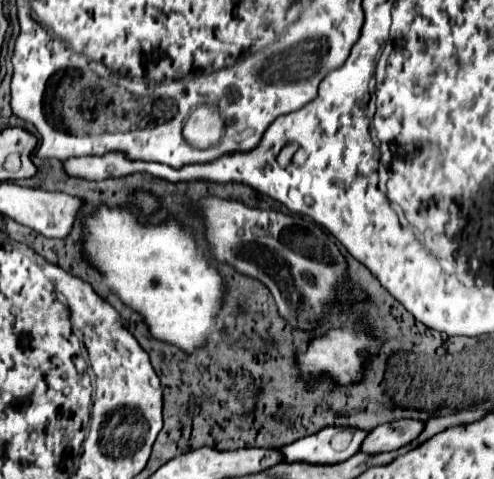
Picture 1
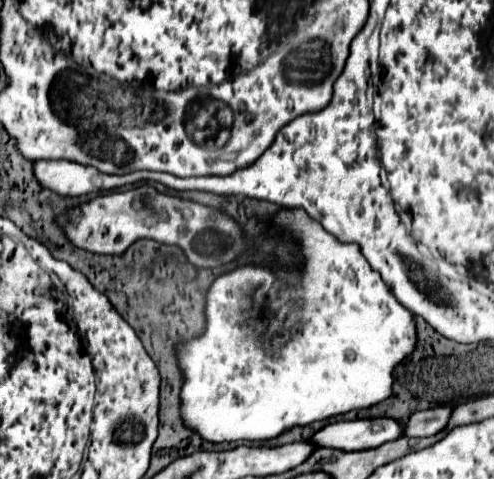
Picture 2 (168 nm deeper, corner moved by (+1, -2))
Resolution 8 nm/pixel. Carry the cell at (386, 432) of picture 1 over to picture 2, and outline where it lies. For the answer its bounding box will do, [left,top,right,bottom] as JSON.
[403,407,451,437]

